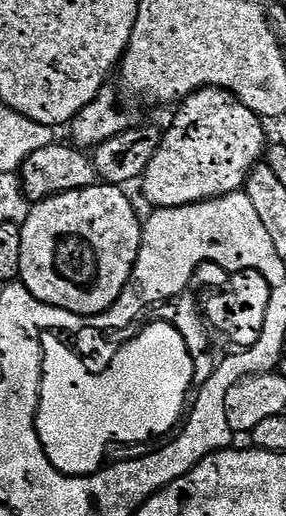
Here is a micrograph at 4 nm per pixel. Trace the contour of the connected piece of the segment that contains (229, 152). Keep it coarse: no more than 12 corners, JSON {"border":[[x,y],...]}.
{"border":[[227,89],[178,102],[141,178],[151,207],[240,192],[269,145]]}

